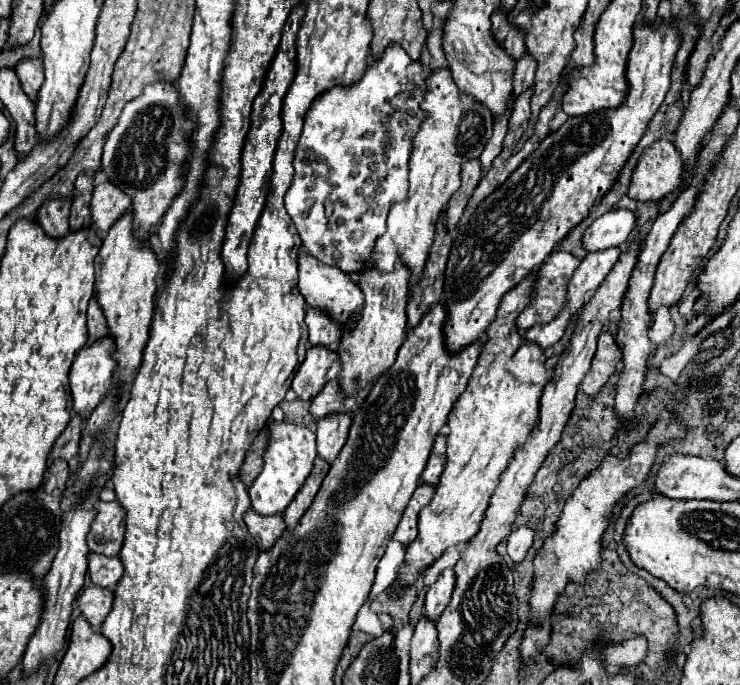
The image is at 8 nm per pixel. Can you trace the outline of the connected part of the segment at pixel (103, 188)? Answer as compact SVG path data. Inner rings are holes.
M107 180L99 182L93 190L91 200L91 216L95 228L105 234L125 212L129 212L131 200L117 186L107 184Z

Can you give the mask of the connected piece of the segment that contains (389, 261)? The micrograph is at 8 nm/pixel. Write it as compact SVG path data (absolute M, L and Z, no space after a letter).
M449 68L433 70L425 84L427 90L421 102L421 110L427 116L423 118L421 128L413 140L413 156L409 160L409 192L403 202L393 204L387 218L387 230L377 240L373 252L375 268L381 268L383 272L391 272L395 260L401 258L401 262L411 270L411 286L421 278L421 268L425 266L429 244L433 244L435 222L449 196L457 190L463 162L481 154L481 148L493 130L491 110L479 104L473 96L457 90Z

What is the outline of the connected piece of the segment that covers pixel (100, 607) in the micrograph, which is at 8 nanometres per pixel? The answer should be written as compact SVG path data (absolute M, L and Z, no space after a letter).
M99 586L85 588L81 596L77 598L81 614L87 618L87 622L91 624L95 632L101 630L103 620L111 612L111 606L113 606L111 602L113 602L113 592L107 588L99 588Z

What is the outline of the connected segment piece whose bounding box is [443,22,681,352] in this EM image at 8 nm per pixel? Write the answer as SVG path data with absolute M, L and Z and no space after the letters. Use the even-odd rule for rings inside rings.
M663 22L657 30L651 30L651 24L639 24L633 34L633 48L627 58L625 80L629 82L629 90L625 102L619 108L599 110L593 114L567 118L567 122L553 134L549 134L539 148L529 154L521 166L477 206L471 214L469 224L463 224L453 238L453 246L449 252L447 268L445 268L445 348L449 352L461 352L469 344L477 342L479 336L489 328L493 316L497 312L497 304L503 294L515 288L515 284L523 282L533 270L537 270L551 250L565 238L565 234L577 226L591 210L591 206L605 196L615 180L619 178L621 168L631 156L633 148L641 140L649 120L655 116L657 108L663 104L663 98L669 90L669 76L675 54L679 50L679 32L675 26Z

